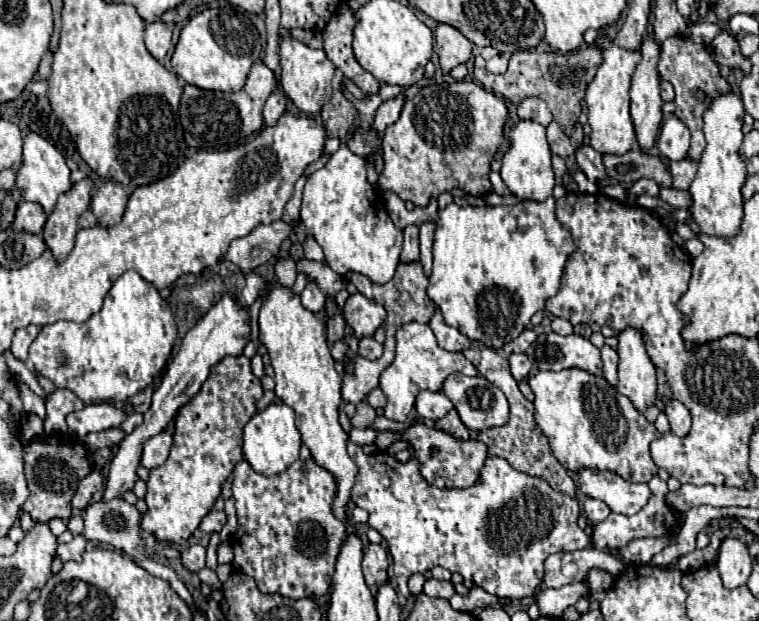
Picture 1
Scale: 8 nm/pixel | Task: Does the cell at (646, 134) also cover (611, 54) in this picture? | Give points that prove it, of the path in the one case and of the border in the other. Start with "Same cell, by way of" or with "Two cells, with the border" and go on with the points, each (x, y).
Two cells, with the border (636, 144), (634, 125), (630, 116), (631, 100), (629, 89), (636, 66), (642, 60), (640, 48)

